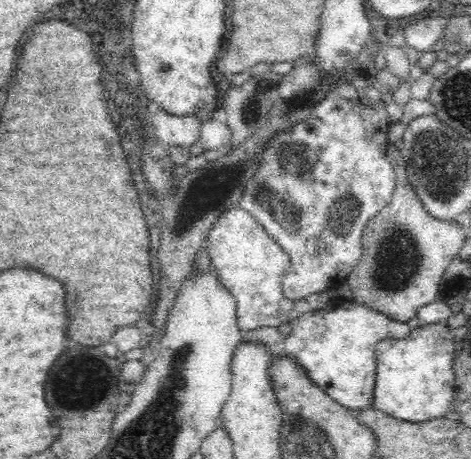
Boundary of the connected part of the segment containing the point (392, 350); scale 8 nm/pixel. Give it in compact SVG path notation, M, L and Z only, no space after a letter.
M447 324L411 328L405 338L386 338L376 344L376 381L371 407L407 422L445 417L455 401L455 338Z

